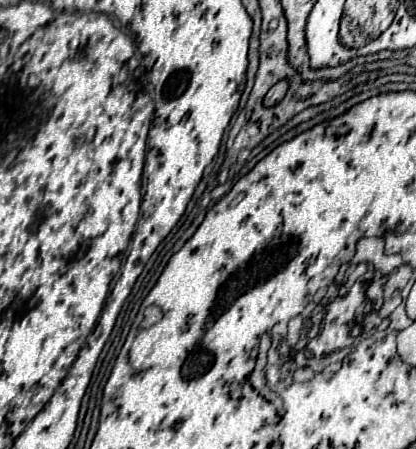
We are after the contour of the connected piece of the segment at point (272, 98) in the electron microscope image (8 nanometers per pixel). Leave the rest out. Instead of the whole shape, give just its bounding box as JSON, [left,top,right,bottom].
[263,80,289,106]

